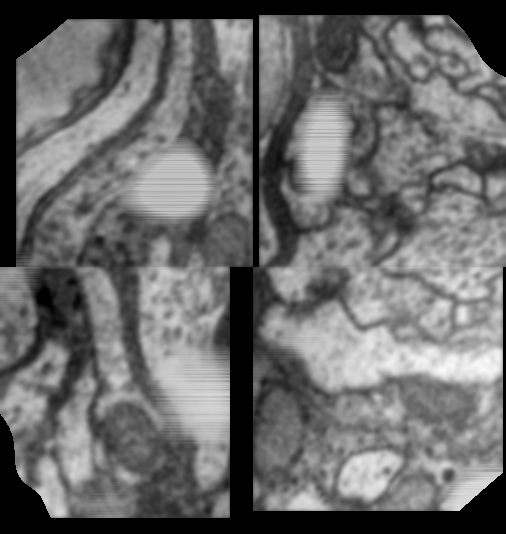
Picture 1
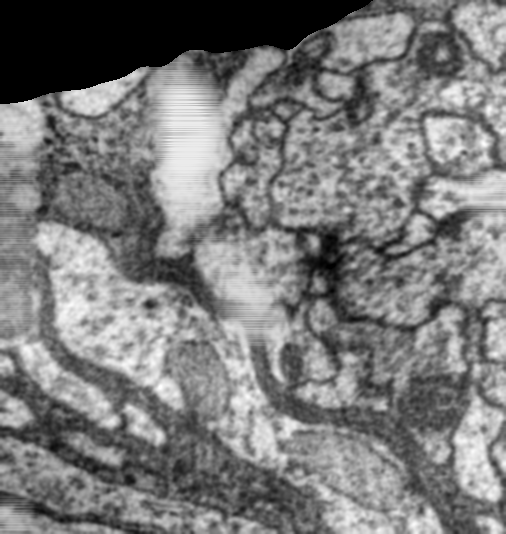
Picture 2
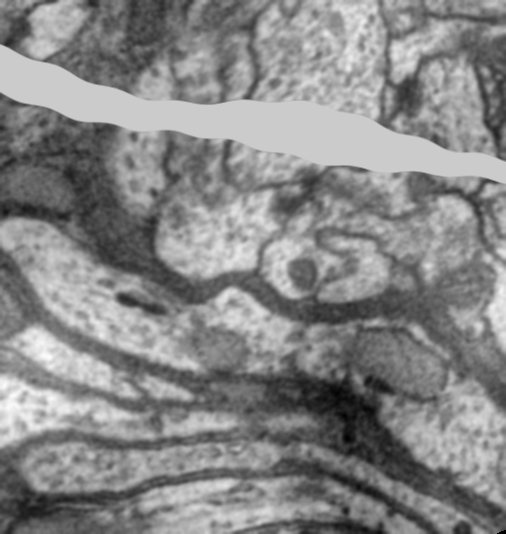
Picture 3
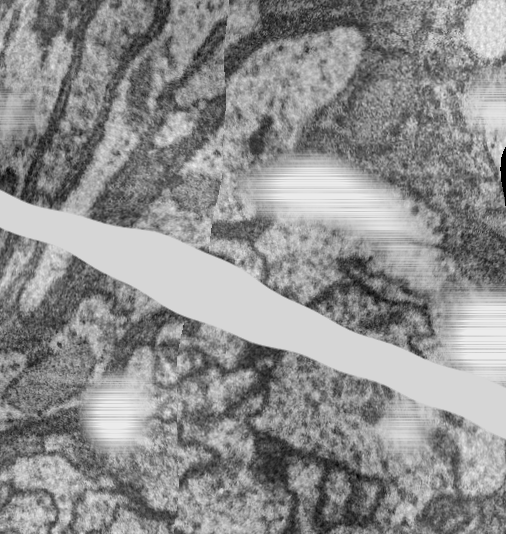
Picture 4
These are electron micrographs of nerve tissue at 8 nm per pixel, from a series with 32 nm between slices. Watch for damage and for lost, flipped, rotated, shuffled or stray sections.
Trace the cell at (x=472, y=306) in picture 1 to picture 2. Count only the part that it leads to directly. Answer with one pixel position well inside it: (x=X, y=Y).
(x=284, y=109)

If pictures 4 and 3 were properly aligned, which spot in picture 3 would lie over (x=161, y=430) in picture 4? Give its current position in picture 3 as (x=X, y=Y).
(x=389, y=241)

